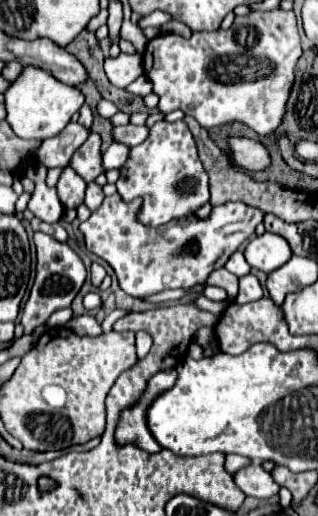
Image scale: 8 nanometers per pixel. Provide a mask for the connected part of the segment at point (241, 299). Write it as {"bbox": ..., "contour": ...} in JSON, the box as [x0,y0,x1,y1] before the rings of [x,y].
{"bbox":[236,273,262,305],"contour":[[[248,273],[246,277],[240,277],[240,291],[236,295],[236,303],[244,305],[244,303],[250,303],[250,301],[258,301],[262,297],[262,287],[256,279],[256,275]]]}

